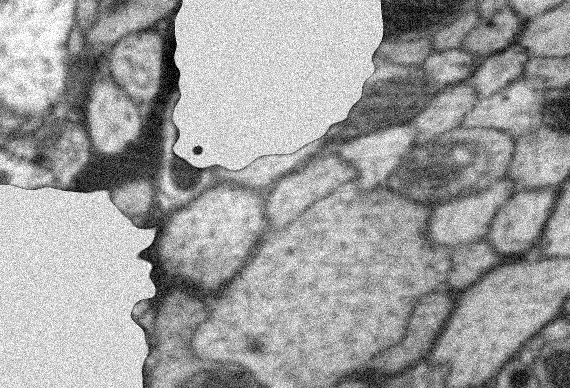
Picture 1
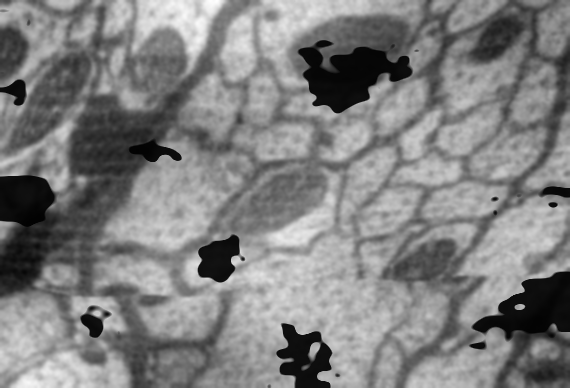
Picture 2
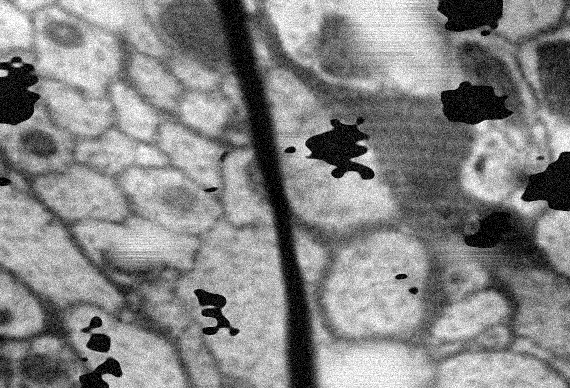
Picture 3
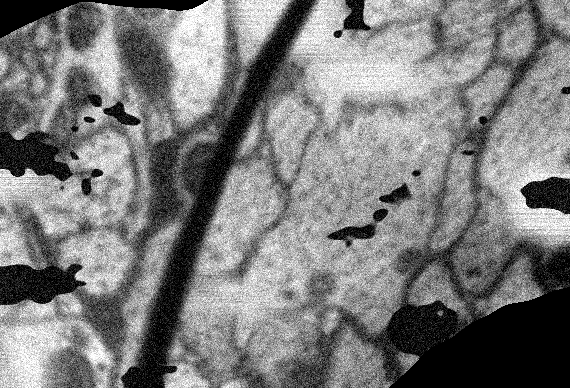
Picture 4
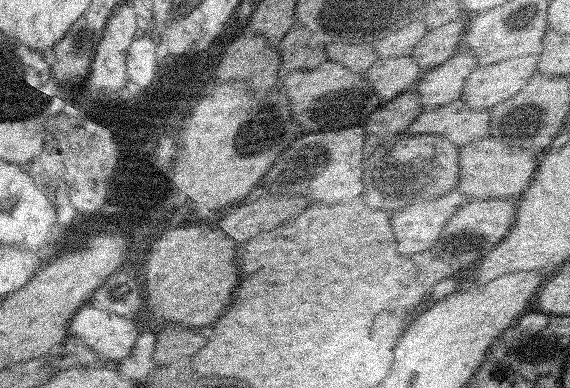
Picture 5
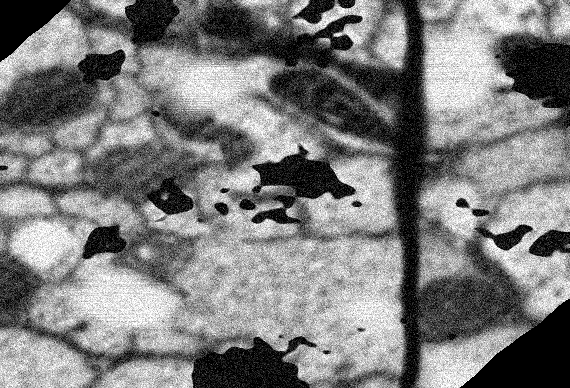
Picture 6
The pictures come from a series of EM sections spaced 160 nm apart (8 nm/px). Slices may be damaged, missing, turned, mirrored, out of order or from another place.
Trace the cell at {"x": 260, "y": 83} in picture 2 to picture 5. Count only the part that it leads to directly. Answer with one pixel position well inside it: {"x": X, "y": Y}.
{"x": 296, "y": 55}

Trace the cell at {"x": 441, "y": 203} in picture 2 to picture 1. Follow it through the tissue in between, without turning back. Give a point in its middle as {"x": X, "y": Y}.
{"x": 546, "y": 155}

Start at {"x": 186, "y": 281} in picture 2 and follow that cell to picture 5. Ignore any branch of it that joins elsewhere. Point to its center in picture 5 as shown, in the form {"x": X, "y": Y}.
{"x": 242, "y": 224}

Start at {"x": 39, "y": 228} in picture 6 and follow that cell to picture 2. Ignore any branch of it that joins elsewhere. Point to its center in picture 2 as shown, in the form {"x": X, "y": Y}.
{"x": 432, "y": 172}

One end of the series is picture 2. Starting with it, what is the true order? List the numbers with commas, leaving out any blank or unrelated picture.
2, 3, 5, 1, 6, 4

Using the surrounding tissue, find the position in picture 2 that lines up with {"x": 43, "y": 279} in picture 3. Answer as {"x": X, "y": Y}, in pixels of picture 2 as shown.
{"x": 521, "y": 264}

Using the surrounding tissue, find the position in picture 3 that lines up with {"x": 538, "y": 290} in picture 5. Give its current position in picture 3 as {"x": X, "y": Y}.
{"x": 37, "y": 305}

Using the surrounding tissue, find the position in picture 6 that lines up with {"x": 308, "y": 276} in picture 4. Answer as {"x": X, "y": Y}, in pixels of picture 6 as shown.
{"x": 395, "y": 275}

